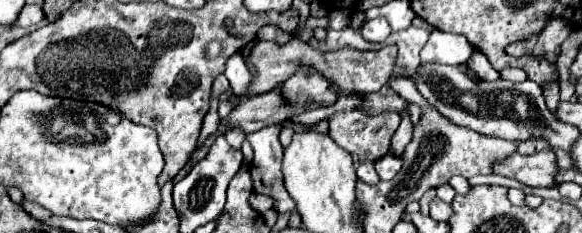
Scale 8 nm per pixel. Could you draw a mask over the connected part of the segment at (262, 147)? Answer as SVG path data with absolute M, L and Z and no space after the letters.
M279 125L259 129L247 135L253 147L253 161L251 161L251 179L253 191L273 197L277 213L291 213L295 209L295 201L289 197L287 189L283 187L283 173L281 173L281 159L283 147L279 143Z

